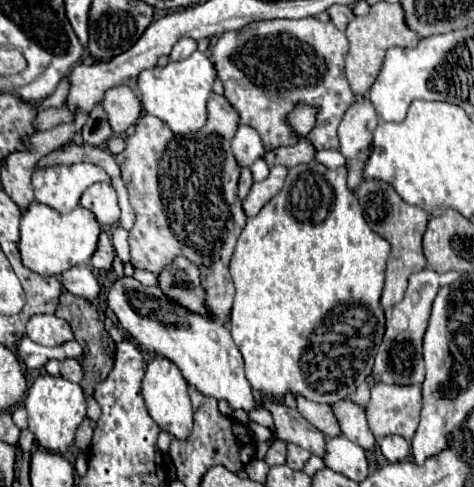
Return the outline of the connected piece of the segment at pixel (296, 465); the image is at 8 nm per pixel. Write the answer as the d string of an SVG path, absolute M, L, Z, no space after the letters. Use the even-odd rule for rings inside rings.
M292 443L288 445L288 467L290 467L290 469L302 471L304 465L306 465L306 461L308 461L308 457L310 457L310 453L304 451L302 447L292 445Z

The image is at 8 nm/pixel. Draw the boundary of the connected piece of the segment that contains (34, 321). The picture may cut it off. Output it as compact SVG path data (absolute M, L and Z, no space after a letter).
M34 315L26 325L26 335L34 343L40 343L46 347L56 347L60 343L74 339L74 333L68 327L68 323L54 315Z

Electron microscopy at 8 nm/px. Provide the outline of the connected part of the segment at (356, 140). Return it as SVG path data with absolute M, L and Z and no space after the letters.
M368 99L356 101L346 113L338 127L340 153L346 159L348 187L354 191L364 179L364 159L372 151L372 131L378 125L378 115Z

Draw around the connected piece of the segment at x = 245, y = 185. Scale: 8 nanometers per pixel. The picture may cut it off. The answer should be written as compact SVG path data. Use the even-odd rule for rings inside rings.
M242 169L242 173L240 173L240 183L238 183L238 189L240 189L240 199L244 199L246 195L248 195L248 191L250 191L250 187L252 187L252 173L250 173L250 169Z

